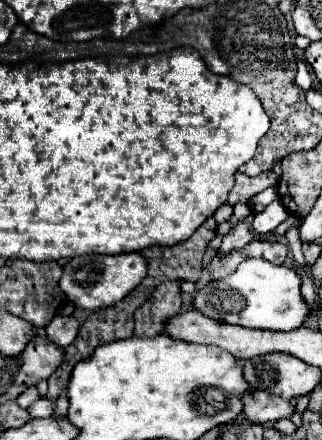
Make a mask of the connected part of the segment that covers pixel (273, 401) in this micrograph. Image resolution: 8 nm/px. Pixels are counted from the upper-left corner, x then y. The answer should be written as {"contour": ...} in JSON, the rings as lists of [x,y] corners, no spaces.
{"contour":[[[260,390],[244,392],[242,404],[244,404],[244,414],[250,418],[250,422],[258,422],[258,424],[278,418],[290,418],[294,412],[292,402],[282,400],[278,396],[270,396],[268,392],[260,392]]]}

